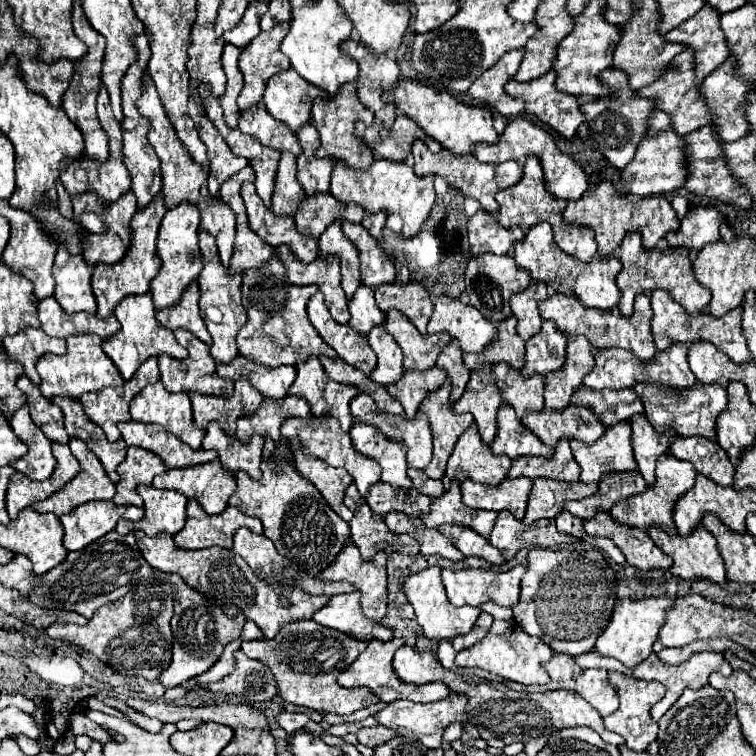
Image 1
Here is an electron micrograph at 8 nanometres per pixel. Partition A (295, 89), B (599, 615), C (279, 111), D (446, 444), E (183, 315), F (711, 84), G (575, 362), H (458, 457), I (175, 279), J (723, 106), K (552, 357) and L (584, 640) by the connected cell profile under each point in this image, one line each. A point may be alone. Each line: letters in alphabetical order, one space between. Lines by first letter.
A C
B L
D
E
F J
G
H
I
K

